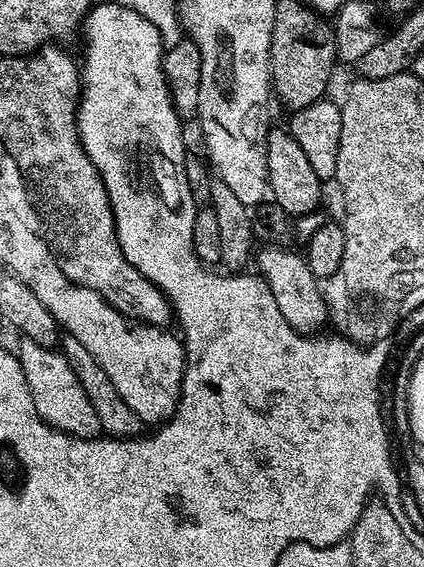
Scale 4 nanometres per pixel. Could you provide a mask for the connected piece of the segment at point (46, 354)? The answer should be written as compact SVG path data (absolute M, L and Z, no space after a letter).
M24 340L21 343L18 357L40 419L55 430L73 434L75 438L97 437L101 433L98 412L94 412L94 404L90 404L86 392L82 392L82 384L78 384L78 376L74 376L74 368L70 368L63 353L59 349L37 342Z

